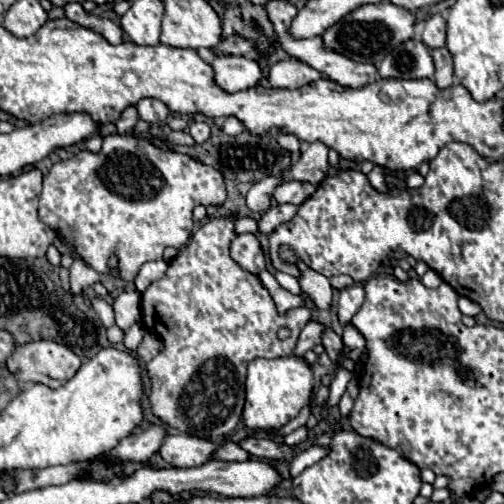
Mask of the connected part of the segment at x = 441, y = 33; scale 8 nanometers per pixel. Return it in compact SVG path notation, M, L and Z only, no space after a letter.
M433 14L425 20L425 28L421 34L421 40L429 48L441 48L445 46L445 20L441 14Z

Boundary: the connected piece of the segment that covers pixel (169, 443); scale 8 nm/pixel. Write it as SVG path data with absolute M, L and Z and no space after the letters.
M167 434L159 454L161 458L177 468L191 468L191 466L199 466L211 460L211 452L217 448L215 442L211 440L199 440L195 436L187 436L187 434Z

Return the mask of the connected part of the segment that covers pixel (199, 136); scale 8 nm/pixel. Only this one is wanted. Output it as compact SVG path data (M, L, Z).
M195 120L191 126L189 126L189 134L195 138L197 144L205 142L209 138L209 126L203 122L203 120Z

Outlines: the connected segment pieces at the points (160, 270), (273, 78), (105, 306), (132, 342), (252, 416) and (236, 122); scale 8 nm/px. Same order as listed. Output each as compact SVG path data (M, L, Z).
M155 260L149 264L143 264L141 270L135 276L135 288L137 292L143 292L151 282L159 280L167 272L167 262L165 260Z
M293 58L281 60L281 62L273 64L269 70L269 82L273 88L295 90L295 88L307 86L319 78L321 78L321 72L317 72L309 64L305 64L301 60L293 60Z
M93 298L91 300L93 302L93 308L95 308L95 312L99 320L101 320L101 324L103 327L111 328L113 324L115 324L115 316L113 316L113 306L104 299L101 298Z
M133 324L133 326L125 332L125 340L123 340L125 348L127 348L127 350L135 350L145 334L147 334L147 330L145 330L141 324Z
M281 356L281 358L255 358L247 366L247 398L245 398L245 408L243 408L243 422L253 428L253 430L279 430L283 428L289 420L293 420L303 406L309 404L311 392L313 392L313 372L311 366L305 362L301 356Z
M229 116L227 122L223 124L223 130L225 130L229 136L237 136L237 134L241 134L241 132L245 130L245 126L243 126L243 122L241 122L237 116Z

